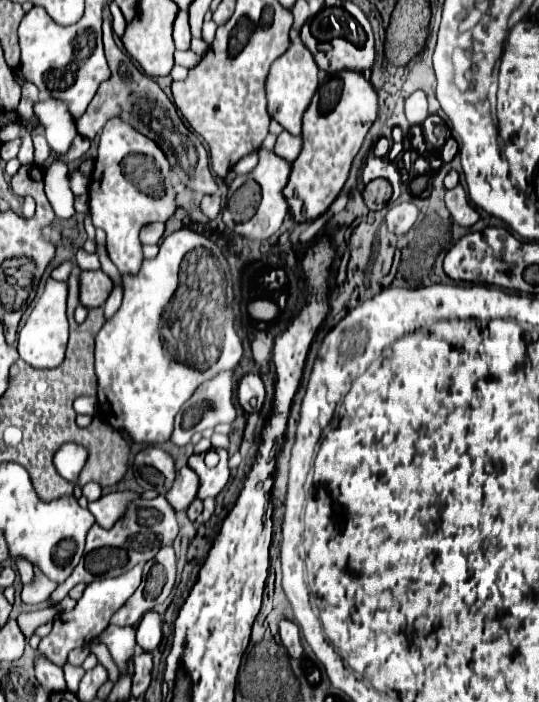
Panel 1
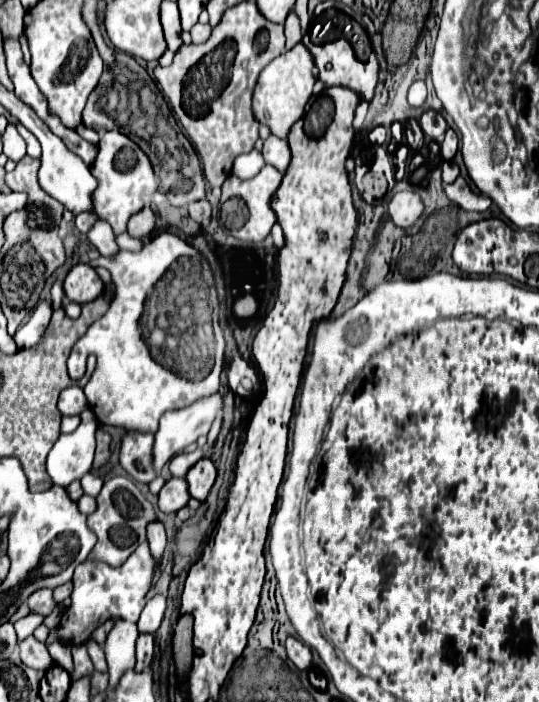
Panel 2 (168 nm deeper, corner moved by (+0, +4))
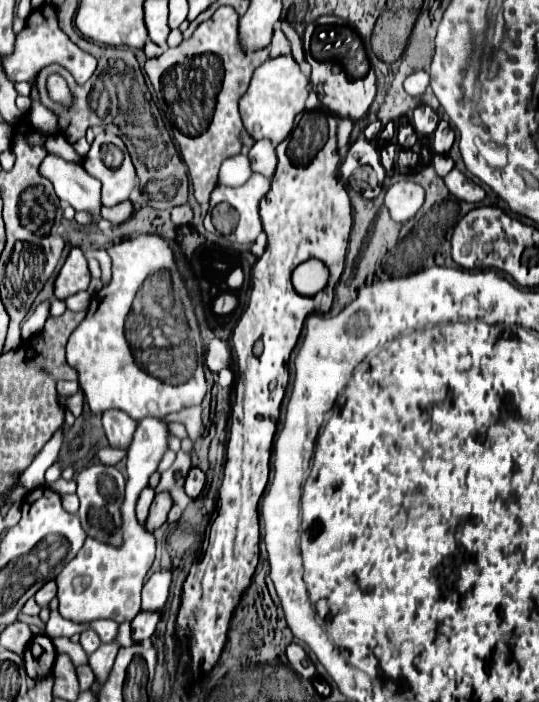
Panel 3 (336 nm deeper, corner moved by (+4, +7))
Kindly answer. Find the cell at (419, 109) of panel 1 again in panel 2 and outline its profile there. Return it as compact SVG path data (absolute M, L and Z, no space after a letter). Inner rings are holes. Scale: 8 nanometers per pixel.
M415 81L409 89L409 103L413 107L421 107L425 103L425 97L427 97L427 87L423 81Z

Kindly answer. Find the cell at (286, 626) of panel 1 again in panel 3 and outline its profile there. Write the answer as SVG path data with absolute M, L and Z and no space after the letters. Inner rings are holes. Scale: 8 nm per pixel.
M289 644L287 646L287 658L291 666L305 678L311 678L315 674L315 664L311 664L307 652L299 644Z

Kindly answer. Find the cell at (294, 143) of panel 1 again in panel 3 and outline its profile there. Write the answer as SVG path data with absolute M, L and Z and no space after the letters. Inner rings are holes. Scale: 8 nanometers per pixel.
M257 140L249 150L249 160L251 160L253 172L259 172L267 178L275 174L277 156L275 156L275 146L269 140Z

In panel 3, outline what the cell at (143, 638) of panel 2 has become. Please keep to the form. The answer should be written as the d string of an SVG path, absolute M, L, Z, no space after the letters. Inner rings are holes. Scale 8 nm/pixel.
M139 612L131 622L131 638L133 642L141 644L143 640L151 638L155 626L159 622L159 612Z

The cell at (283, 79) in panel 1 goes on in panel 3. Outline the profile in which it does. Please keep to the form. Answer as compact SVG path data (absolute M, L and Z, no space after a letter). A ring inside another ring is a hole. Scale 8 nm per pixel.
M291 54L269 58L253 72L251 84L239 102L243 124L255 140L269 138L273 144L279 144L293 130L295 116L305 110L308 95L309 80L301 74L299 64L293 60Z

